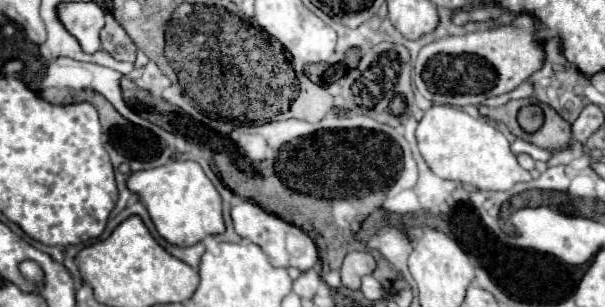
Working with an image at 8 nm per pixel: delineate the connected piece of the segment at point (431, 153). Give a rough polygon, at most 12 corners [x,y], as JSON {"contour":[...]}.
{"contour":[[431,106],[417,144],[433,174],[479,190],[531,180],[507,138]]}

